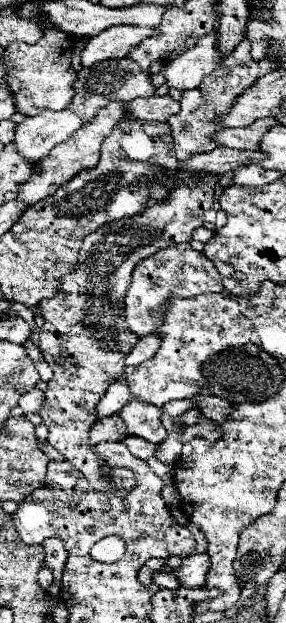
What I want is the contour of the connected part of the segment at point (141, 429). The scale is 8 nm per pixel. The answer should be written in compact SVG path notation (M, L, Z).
M128 402L118 416L124 420L126 430L130 434L136 434L152 444L160 444L166 436L166 430L160 422L160 408L148 406L146 402Z

